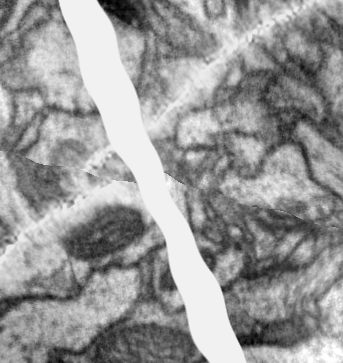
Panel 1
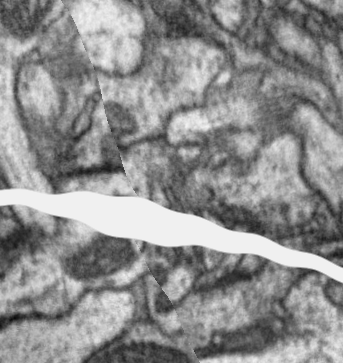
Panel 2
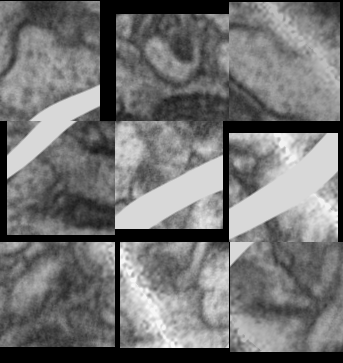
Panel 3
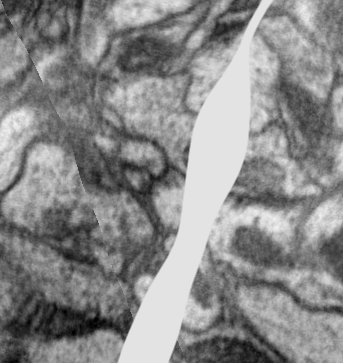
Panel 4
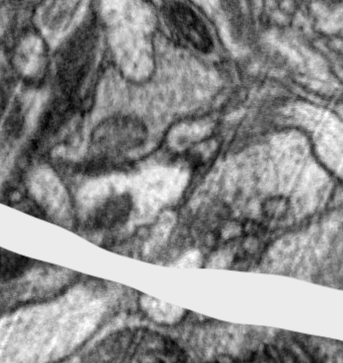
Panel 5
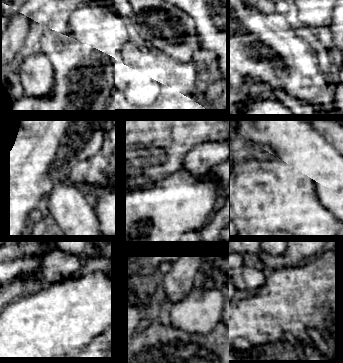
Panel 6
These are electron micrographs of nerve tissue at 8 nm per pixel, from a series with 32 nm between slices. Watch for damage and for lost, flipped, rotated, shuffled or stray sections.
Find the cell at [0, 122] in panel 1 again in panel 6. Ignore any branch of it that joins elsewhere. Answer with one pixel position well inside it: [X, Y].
[37, 76]

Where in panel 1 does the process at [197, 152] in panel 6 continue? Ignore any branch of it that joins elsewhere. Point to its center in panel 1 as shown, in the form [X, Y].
[248, 128]

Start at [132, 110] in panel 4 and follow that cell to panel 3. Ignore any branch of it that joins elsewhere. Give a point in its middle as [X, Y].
[240, 270]

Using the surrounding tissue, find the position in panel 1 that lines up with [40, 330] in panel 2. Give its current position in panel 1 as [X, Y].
[53, 309]

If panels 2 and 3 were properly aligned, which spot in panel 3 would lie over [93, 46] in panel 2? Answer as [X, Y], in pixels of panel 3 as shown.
[124, 180]

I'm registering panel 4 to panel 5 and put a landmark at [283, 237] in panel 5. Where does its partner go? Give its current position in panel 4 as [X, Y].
[47, 247]

